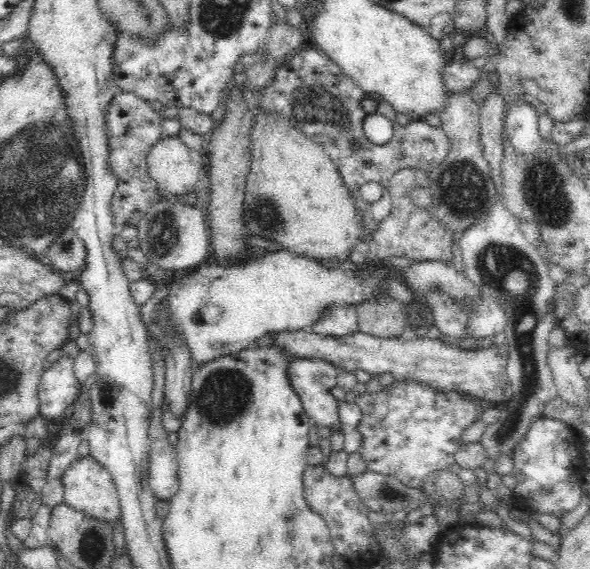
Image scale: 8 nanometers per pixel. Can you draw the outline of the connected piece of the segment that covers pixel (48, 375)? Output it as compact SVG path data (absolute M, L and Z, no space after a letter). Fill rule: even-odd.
M73 339L63 348L61 356L43 369L39 381L40 415L50 419L66 414L80 394L80 386L74 376L74 356L81 349Z

